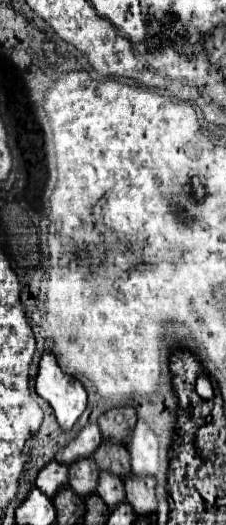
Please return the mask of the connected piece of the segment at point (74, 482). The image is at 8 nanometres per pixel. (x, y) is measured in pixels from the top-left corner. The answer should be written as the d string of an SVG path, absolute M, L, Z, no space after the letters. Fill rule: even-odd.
M89 457L87 461L79 461L79 465L69 467L69 487L79 497L93 495L97 491L97 485L99 485L99 469L93 457Z

